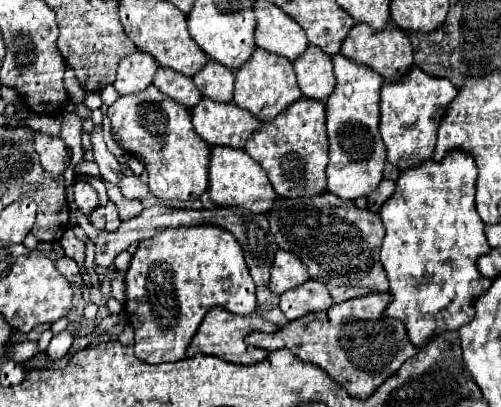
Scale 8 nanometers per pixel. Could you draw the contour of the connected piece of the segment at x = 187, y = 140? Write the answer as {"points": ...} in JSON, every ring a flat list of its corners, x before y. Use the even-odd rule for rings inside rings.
{"points":[[153,84,141,94,119,96,107,112,111,120,111,132,115,142,133,156,139,156,145,170,149,172,149,190,163,200,189,200,197,198,207,190,207,158,209,146,195,134,191,124,191,112,179,102,167,98],[139,120,151,120,141,124]]}

